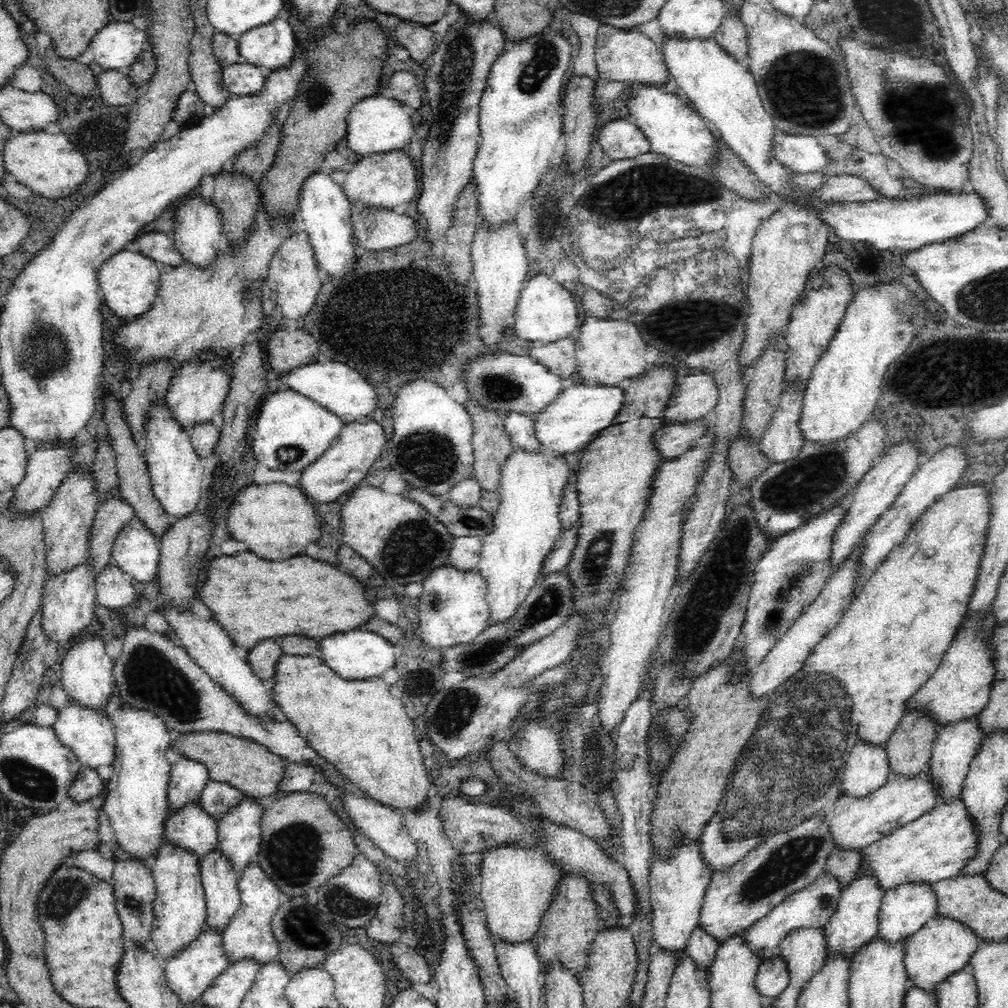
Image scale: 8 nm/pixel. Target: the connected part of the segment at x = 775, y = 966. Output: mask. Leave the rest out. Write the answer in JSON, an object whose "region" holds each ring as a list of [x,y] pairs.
{"region":[[[775,953],[774,956],[770,956],[760,963],[755,985],[762,996],[777,997],[786,990],[789,982],[790,971],[787,962],[779,953]]]}

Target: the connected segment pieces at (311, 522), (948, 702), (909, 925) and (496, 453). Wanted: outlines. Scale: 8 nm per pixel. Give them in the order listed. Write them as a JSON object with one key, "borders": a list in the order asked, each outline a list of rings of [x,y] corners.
{"borders":[[[[280,482],[272,484],[248,484],[230,504],[226,518],[226,530],[230,538],[246,544],[250,552],[268,560],[284,560],[302,554],[310,542],[321,537],[323,523],[314,513],[312,502],[306,499],[300,488]]],[[[990,604],[986,612],[978,610],[965,616],[934,674],[906,701],[907,710],[925,708],[933,714],[939,726],[982,712],[996,680],[995,652],[989,648],[992,633],[1000,625],[994,615],[993,605]]],[[[906,882],[900,884],[884,894],[879,914],[879,931],[878,934],[884,939],[894,942],[900,938],[908,938],[910,934],[914,934],[920,926],[924,926],[924,922],[937,914],[936,893],[932,889],[932,883]]],[[[468,399],[468,412],[473,420],[473,477],[483,490],[499,486],[502,465],[514,451],[502,418]]]]}

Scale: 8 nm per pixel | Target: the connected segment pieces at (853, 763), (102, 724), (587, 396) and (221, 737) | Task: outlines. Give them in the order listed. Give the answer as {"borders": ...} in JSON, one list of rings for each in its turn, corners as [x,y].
{"borders":[[[[859,738],[844,764],[842,791],[845,796],[864,797],[888,782],[890,759],[887,744],[872,745]]],[[[67,696],[66,704],[54,720],[53,729],[63,746],[69,748],[78,758],[81,766],[97,769],[102,765],[113,765],[115,758],[115,734],[112,719],[106,715],[104,707],[94,710],[91,706],[82,706]]],[[[567,383],[549,406],[533,416],[536,440],[545,448],[556,450],[561,456],[584,449],[604,428],[612,425],[612,420],[623,406],[623,400],[624,391],[617,386]]],[[[212,731],[180,733],[177,736],[177,746],[181,748],[180,755],[208,766],[211,780],[234,785],[234,788],[247,796],[260,797],[280,793],[280,784],[286,778],[284,772],[289,762],[252,739]]]]}

